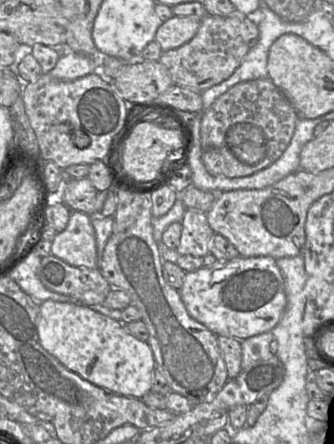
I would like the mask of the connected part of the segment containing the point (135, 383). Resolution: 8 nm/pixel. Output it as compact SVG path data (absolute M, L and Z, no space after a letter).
M46 300L40 303L37 333L47 352L90 383L139 399L151 391L156 368L153 352L147 342L131 335L118 319L104 316L90 306Z

